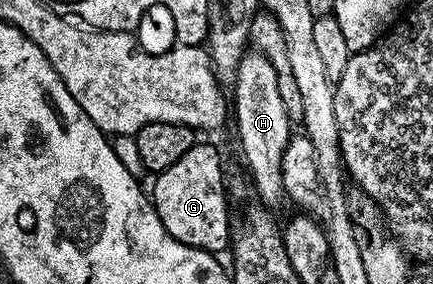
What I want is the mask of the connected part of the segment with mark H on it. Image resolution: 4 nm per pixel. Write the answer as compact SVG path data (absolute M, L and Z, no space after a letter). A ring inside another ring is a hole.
M249 49L238 64L234 83L234 118L236 114L236 134L240 137L240 150L244 153L244 162L252 173L252 182L256 185L256 194L265 207L273 208L285 201L282 184L282 152L290 137L290 123L286 104L278 92L278 74L265 54Z

